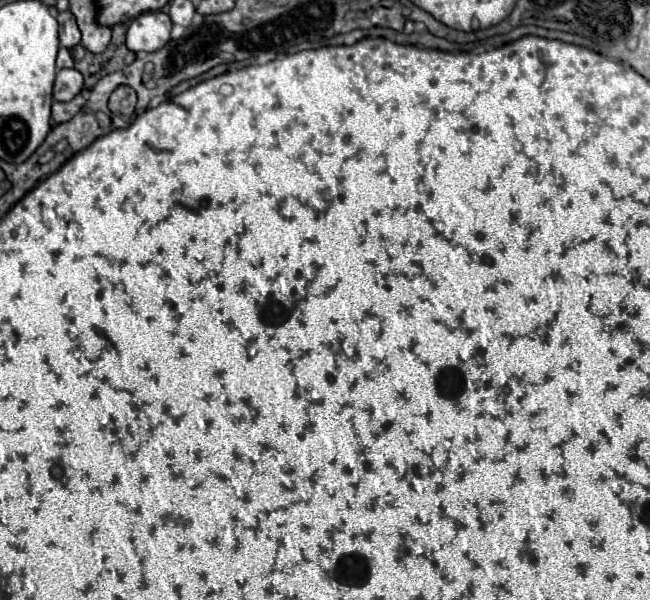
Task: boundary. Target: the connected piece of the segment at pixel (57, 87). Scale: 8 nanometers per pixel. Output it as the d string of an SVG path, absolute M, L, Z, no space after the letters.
M60 69L54 81L54 99L56 101L72 101L82 91L82 75L76 69Z

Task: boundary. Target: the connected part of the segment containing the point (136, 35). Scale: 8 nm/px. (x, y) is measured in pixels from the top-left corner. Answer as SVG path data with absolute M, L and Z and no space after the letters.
M142 13L138 15L126 33L126 47L134 53L152 53L170 41L172 21L166 13Z

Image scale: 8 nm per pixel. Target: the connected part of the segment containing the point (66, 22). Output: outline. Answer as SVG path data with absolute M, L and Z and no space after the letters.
M64 11L64 13L58 13L58 25L60 25L60 45L66 47L66 49L72 49L80 43L80 31L78 31L78 25L76 25L76 19L70 11Z

